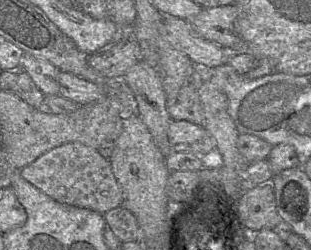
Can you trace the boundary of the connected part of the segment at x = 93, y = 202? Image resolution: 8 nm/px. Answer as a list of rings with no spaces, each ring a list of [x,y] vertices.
[[[71,142],[39,156],[20,169],[22,178],[57,202],[90,209],[100,214],[122,206],[122,191],[113,174],[109,157],[111,148],[98,148]]]

